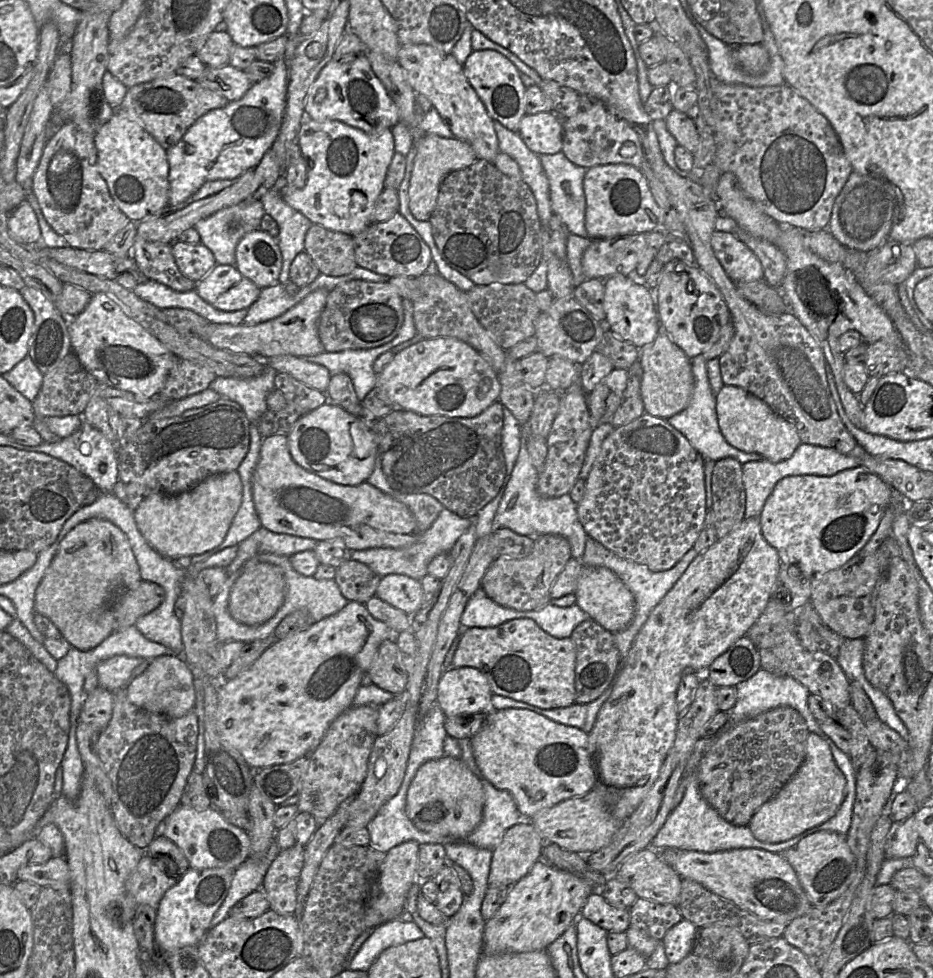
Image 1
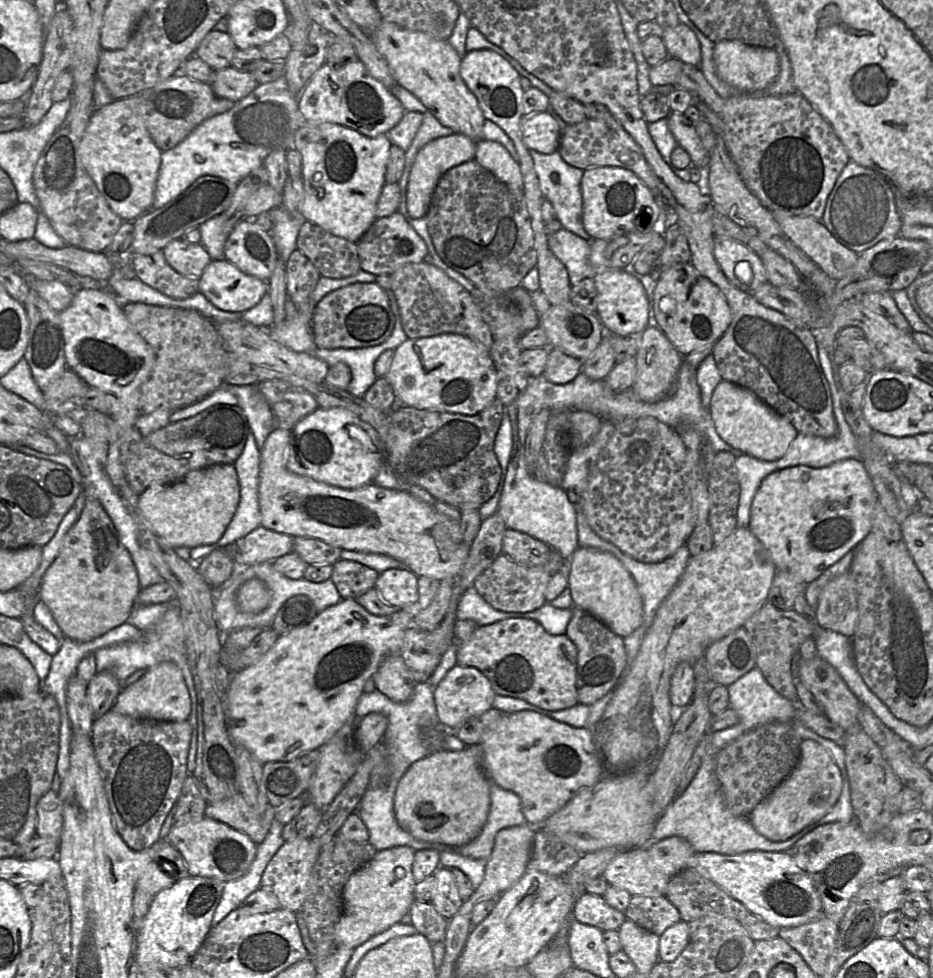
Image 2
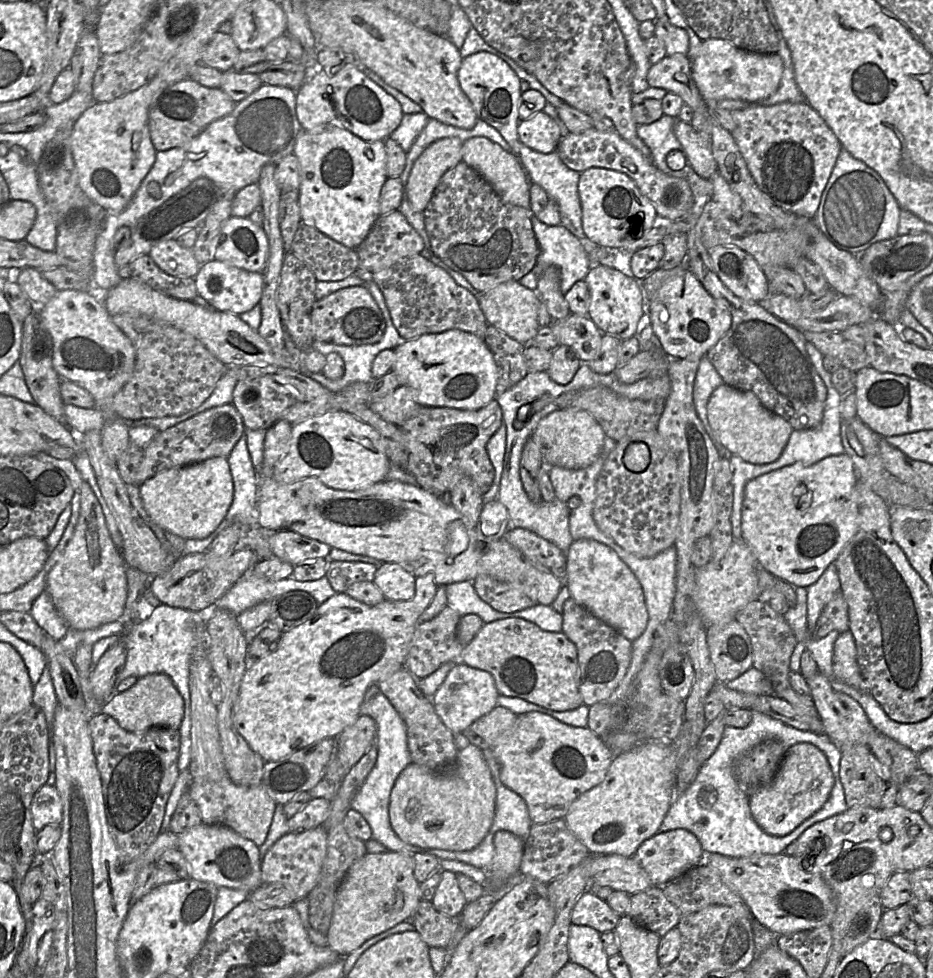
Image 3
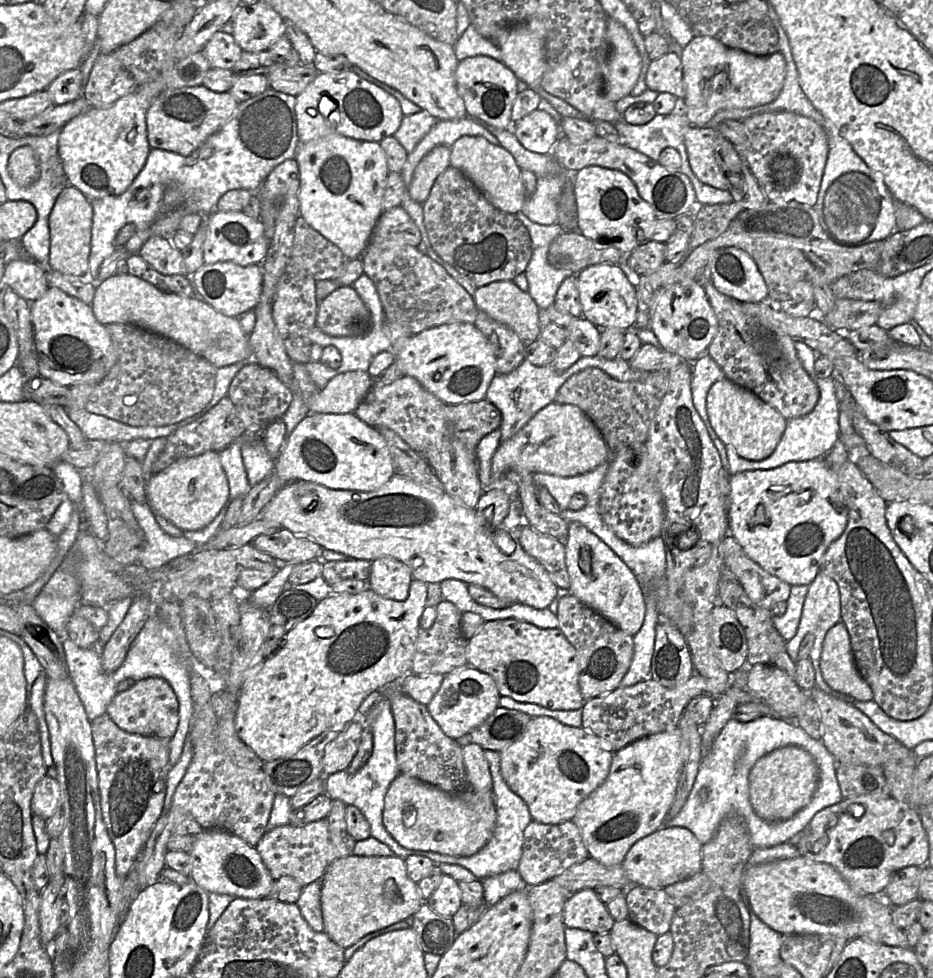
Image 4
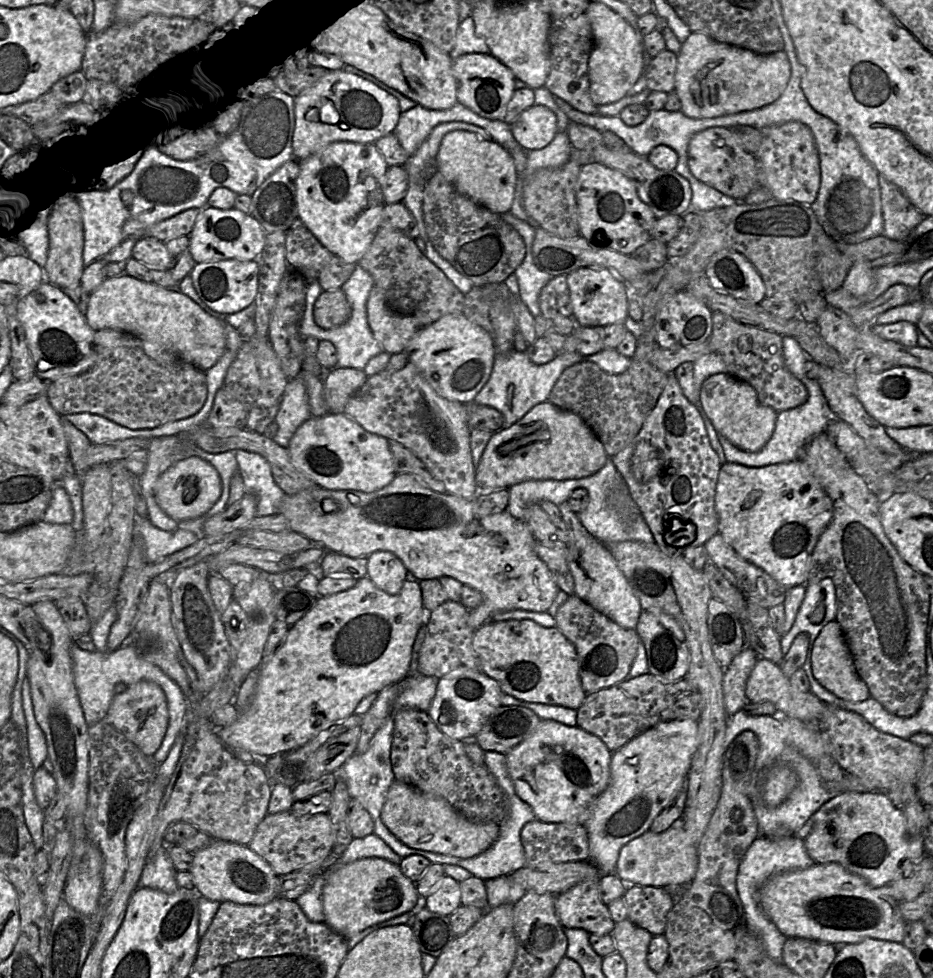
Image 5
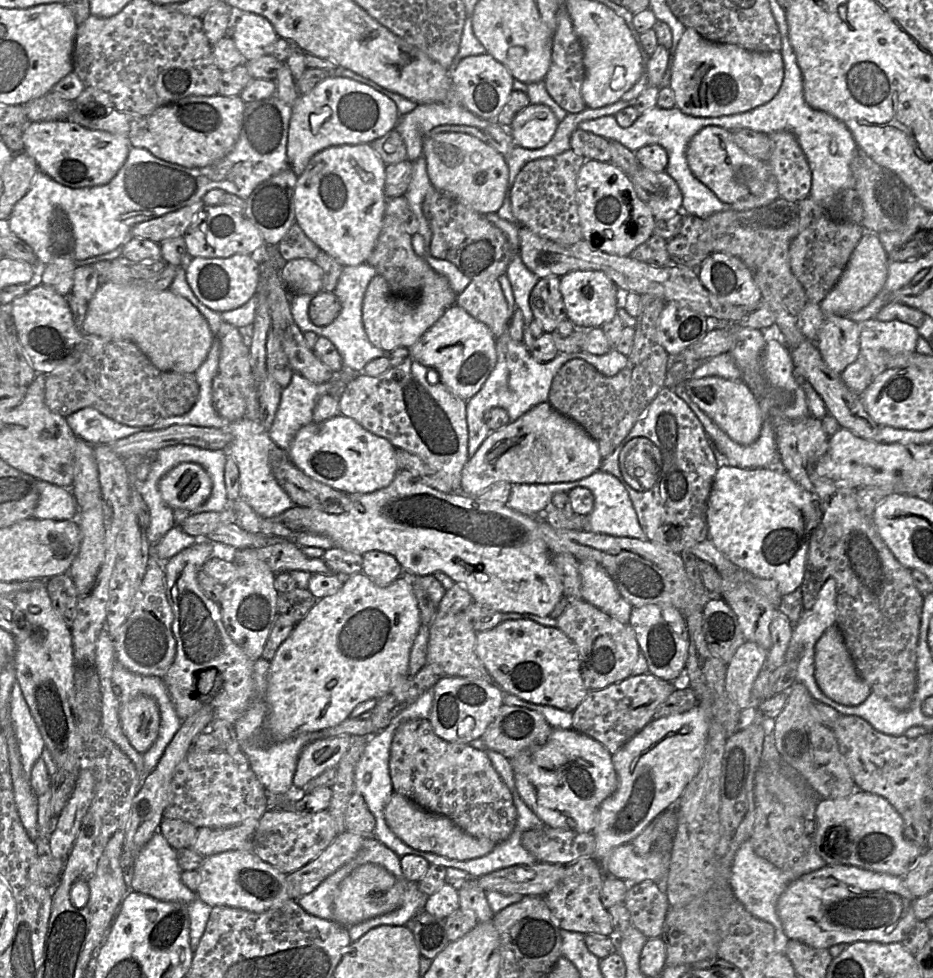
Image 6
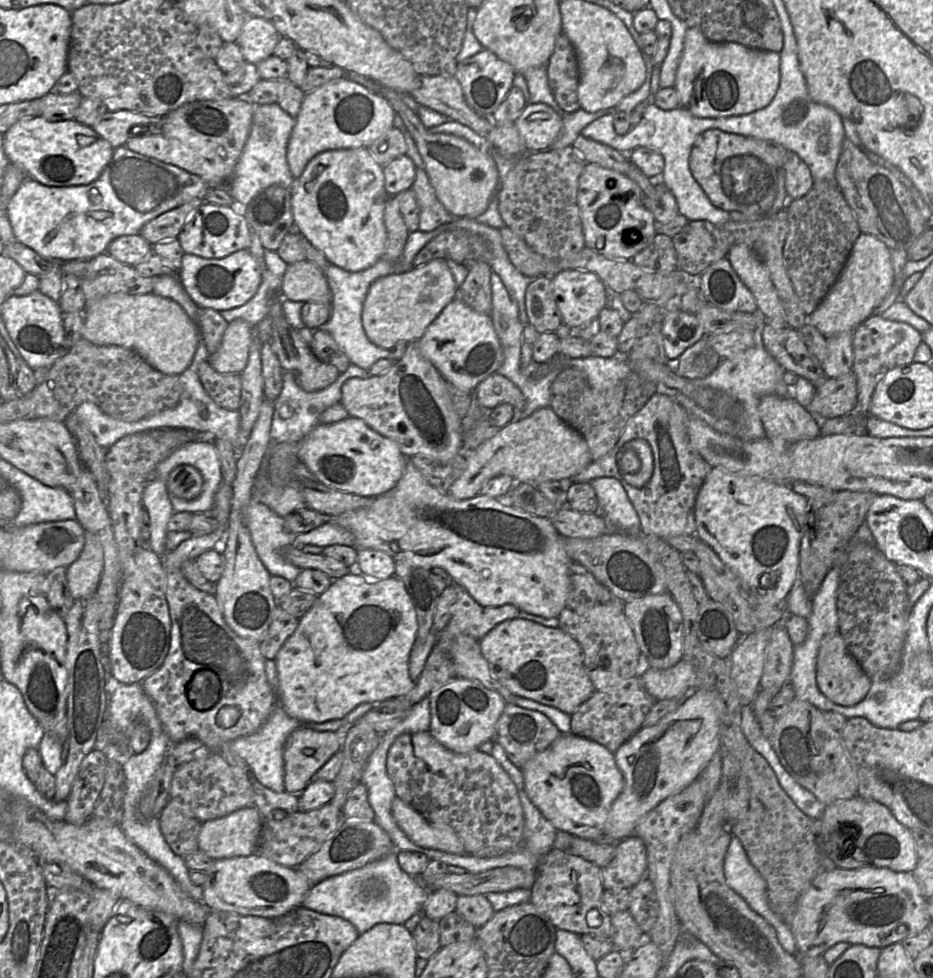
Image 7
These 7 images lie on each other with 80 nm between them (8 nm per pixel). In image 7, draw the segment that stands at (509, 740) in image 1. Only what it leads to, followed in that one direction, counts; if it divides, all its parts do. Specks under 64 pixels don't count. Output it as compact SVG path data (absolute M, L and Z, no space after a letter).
M569 732L528 760L521 770L527 797L557 830L585 840L604 835L611 805L624 788L624 777L614 753L591 739Z

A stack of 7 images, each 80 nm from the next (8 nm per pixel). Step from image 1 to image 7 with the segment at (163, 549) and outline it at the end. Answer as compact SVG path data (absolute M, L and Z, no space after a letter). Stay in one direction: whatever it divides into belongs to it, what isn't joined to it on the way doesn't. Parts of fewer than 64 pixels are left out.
M181 464L172 469L166 482L168 492L184 500L197 498L202 486L202 475L195 467L188 464Z

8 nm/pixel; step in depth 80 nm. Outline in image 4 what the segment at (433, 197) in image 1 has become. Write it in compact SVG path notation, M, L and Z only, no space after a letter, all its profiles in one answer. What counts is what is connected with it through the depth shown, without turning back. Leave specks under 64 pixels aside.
M438 145L417 164L409 188L411 198L423 204L428 198L437 177L450 166L451 148Z

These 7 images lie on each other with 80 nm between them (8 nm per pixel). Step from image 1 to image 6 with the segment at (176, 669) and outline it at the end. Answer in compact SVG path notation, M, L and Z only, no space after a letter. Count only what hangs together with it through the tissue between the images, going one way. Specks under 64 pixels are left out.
M137 695L120 705L121 728L131 746L140 753L147 752L155 743L160 728L160 711L154 699Z

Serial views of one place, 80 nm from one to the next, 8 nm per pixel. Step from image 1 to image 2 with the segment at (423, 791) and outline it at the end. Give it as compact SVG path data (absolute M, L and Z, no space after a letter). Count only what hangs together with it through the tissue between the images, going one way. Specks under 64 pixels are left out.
M467 746L459 751L443 749L412 763L399 780L393 800L395 818L404 831L421 841L453 846L467 844L479 835L490 808L486 775Z

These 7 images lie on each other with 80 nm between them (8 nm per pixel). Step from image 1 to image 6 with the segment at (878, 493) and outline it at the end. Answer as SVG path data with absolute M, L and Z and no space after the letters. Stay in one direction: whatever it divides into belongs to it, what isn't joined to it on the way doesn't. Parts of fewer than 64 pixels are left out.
M720 464L707 502L708 539L732 563L748 573L777 583L783 597L800 588L810 536L822 519L818 497L795 483L781 468L744 469Z

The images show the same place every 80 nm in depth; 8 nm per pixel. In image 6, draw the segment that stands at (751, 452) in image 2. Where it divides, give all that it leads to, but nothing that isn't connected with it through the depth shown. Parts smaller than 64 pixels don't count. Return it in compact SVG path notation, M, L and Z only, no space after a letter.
M718 376L700 379L692 377L687 379L684 385L691 400L733 441L749 445L757 440L763 425L762 413L758 398L743 381L728 380Z

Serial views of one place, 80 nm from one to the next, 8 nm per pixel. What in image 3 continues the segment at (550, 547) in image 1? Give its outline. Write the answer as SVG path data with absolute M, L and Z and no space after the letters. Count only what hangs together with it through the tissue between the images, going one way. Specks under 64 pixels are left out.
M488 575L477 576L472 585L479 598L499 612L512 613L536 605L519 590Z

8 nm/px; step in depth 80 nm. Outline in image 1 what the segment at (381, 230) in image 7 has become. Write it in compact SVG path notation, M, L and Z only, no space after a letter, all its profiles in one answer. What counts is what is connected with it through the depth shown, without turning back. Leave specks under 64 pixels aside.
M306 117L297 137L297 144L302 157L307 161L307 179L301 189L285 185L281 190L284 201L313 224L355 237L372 223L375 203L385 188L387 169L395 153L391 128L370 135L340 121L315 121Z

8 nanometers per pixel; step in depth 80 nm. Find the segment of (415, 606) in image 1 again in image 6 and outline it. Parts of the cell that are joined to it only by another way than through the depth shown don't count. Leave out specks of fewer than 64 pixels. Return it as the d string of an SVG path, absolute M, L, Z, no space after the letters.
M369 551L362 555L362 571L376 585L386 587L403 576L403 568L396 558L381 551Z

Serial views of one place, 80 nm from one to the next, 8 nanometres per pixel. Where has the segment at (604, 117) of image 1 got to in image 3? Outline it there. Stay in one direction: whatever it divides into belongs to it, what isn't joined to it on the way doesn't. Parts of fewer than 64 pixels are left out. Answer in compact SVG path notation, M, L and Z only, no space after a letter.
M591 127L578 134L569 133L565 130L557 145L556 152L568 168L580 173L588 168L598 167L626 174L634 181L639 191L653 204L658 218L663 222L674 222L685 218L694 205L695 197L684 177L672 176L658 169L651 159L643 156L615 129L599 131Z

